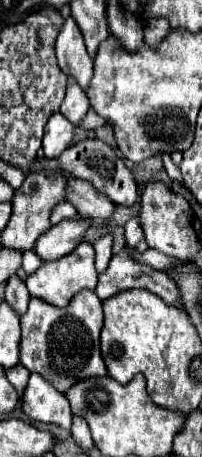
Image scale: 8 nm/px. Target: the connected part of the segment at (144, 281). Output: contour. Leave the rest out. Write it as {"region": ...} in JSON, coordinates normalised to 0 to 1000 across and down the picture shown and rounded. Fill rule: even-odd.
{"region":[[[629,549],[569,554],[540,571],[540,584],[480,602],[470,641],[500,659],[520,659],[530,650],[589,637],[629,637],[668,628],[738,632],[797,654],[817,654],[837,667],[866,667],[896,676],[876,628],[837,606],[817,606],[817,593],[777,593],[738,580],[658,571]]]}

